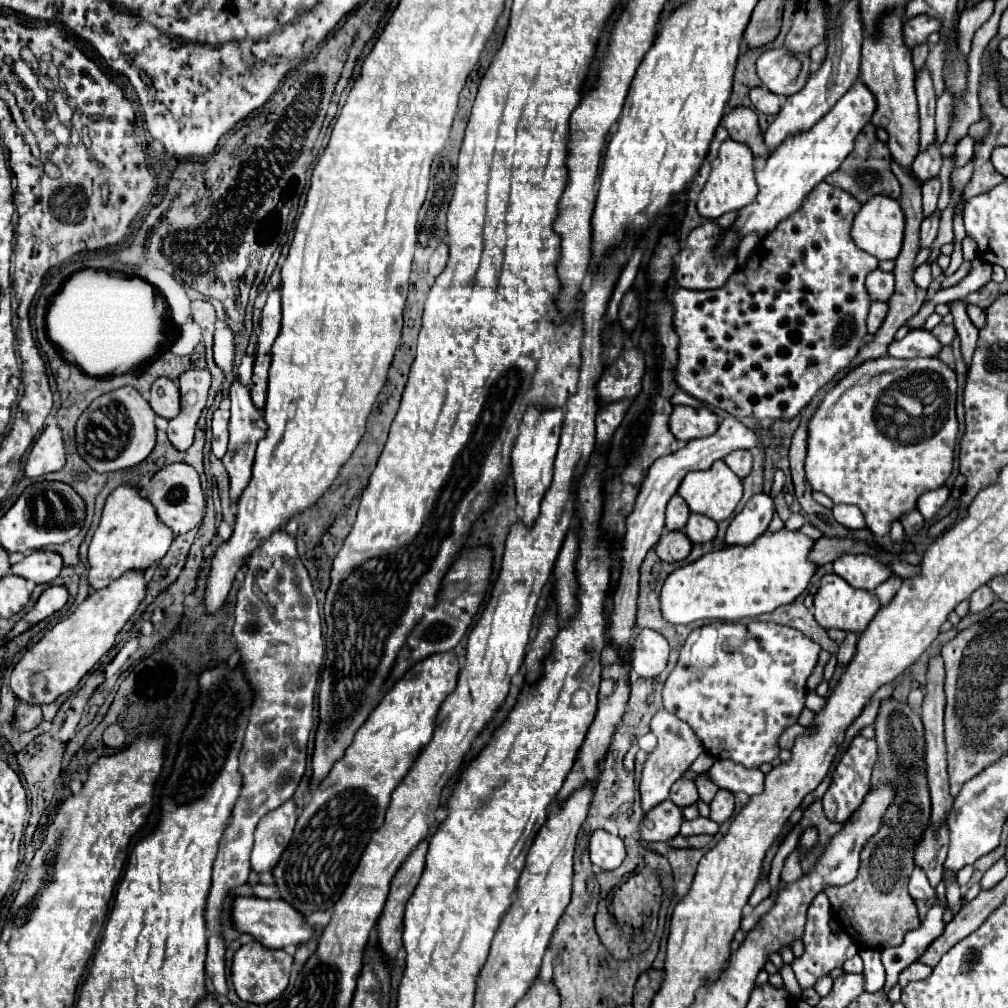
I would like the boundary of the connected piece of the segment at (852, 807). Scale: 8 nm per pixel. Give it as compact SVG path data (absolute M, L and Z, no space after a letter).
M855 736L849 750L843 754L841 762L835 768L833 780L823 796L823 808L825 808L825 816L831 822L845 822L859 806L859 802L863 802L867 790L871 788L871 770L875 766L877 760L877 744L875 740L867 740L863 736Z

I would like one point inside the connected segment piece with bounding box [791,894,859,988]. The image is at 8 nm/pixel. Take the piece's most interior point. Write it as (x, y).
(824, 949)

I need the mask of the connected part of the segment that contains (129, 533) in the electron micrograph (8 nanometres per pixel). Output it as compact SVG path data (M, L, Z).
M135 486L115 488L105 502L103 516L89 544L89 586L93 590L103 590L129 570L143 572L151 568L167 554L173 538L171 530L155 518L155 508L147 500L139 498L139 490Z

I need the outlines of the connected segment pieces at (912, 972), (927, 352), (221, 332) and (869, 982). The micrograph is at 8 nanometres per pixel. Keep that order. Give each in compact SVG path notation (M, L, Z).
M915 962L915 964L907 966L907 968L899 974L898 984L901 984L901 988L905 988L909 982L913 982L913 980L923 980L923 978L927 978L929 974L931 974L931 968L929 968L929 966L925 966L925 964L921 964L921 962Z
M911 330L903 340L895 340L889 346L889 356L893 358L917 358L917 356L937 356L943 344L927 330Z
M217 324L215 330L215 362L223 372L233 372L233 354L235 354L235 334L225 324Z
M863 948L861 958L865 962L865 992L877 992L885 986L885 968L881 964L881 952L879 950L871 950L871 948Z

